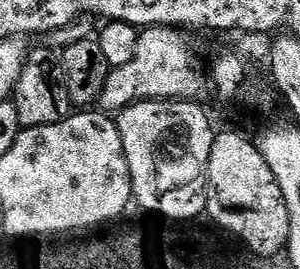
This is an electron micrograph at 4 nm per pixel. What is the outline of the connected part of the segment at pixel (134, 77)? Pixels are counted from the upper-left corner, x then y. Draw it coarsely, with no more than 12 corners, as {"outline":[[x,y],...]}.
{"outline":[[182,30],[139,31],[98,106],[195,101],[209,79]]}

